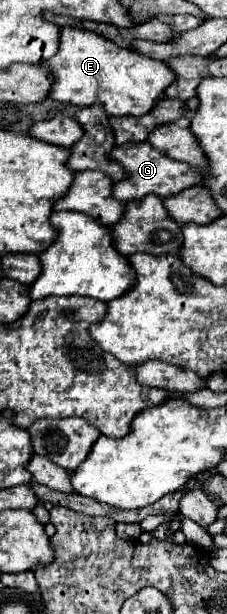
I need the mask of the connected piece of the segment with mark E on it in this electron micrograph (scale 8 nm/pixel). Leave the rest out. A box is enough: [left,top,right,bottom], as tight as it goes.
[39,26,175,116]

